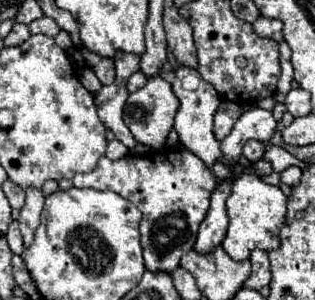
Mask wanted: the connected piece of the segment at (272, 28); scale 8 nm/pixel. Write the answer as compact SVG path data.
M258 18L252 24L254 32L260 38L272 38L276 42L282 42L282 22L280 20L270 20L270 18Z

